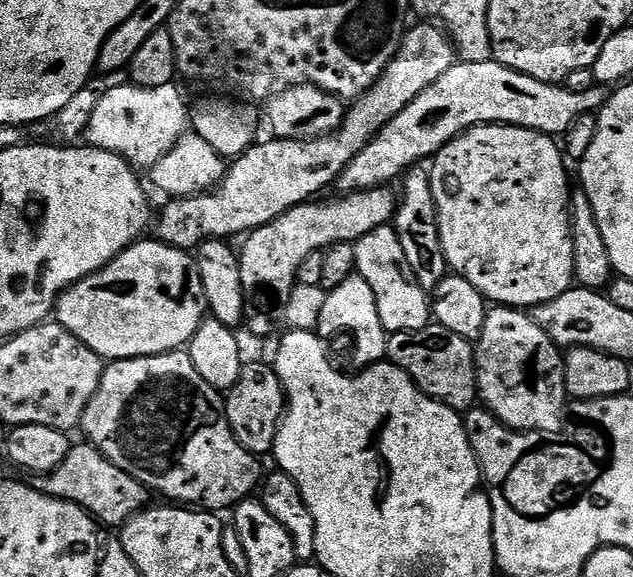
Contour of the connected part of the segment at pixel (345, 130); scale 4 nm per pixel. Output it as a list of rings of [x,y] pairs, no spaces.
[[[435,23],[419,24],[423,25],[415,25],[412,29],[410,26],[404,32],[401,47],[389,63],[389,67],[375,81],[374,87],[367,90],[346,110],[343,124],[334,133],[313,141],[260,140],[230,162],[222,181],[214,189],[197,193],[194,197],[177,197],[168,200],[166,202],[168,205],[160,213],[158,210],[157,220],[153,225],[154,236],[165,244],[173,246],[174,249],[195,251],[207,241],[235,239],[231,237],[237,236],[238,233],[240,235],[252,233],[255,229],[265,227],[273,219],[285,215],[285,211],[289,211],[294,205],[305,205],[312,199],[318,198],[322,194],[319,193],[322,189],[327,189],[330,185],[332,188],[348,163],[372,141],[376,133],[382,131],[401,111],[405,111],[405,107],[409,107],[409,103],[413,103],[413,99],[417,99],[417,95],[421,95],[425,87],[433,87],[433,83],[437,83],[437,79],[441,79],[441,75],[445,75],[449,67],[456,65],[455,42],[447,36],[446,32]]]

